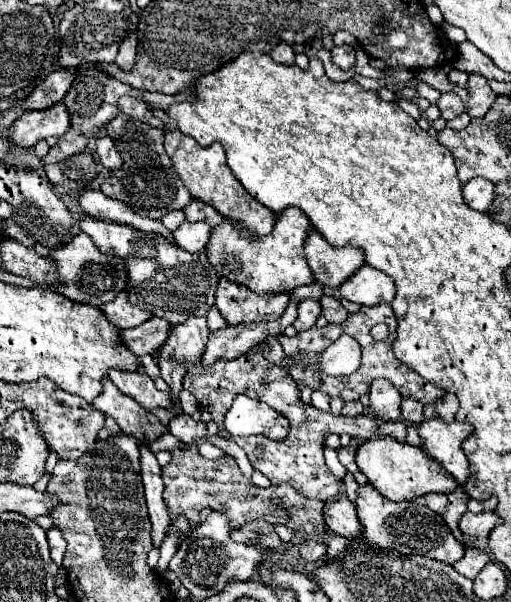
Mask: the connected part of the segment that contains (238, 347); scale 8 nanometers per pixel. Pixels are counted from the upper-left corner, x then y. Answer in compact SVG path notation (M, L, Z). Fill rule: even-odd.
M290 301L284 315L276 321L266 323L240 323L240 325L228 325L220 331L214 331L210 335L210 341L206 345L206 353L202 357L204 365L214 363L220 357L234 359L242 353L246 353L250 347L262 343L268 335L280 335L288 325L292 325L296 317L296 303Z

